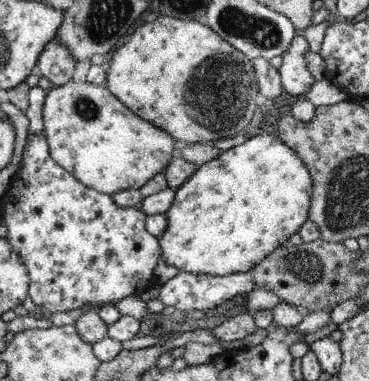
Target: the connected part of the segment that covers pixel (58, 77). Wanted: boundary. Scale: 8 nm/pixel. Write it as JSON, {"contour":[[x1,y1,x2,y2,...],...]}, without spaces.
{"contour":[[57,37,48,43,37,65,40,72,54,85,61,86,72,80,77,59]]}

